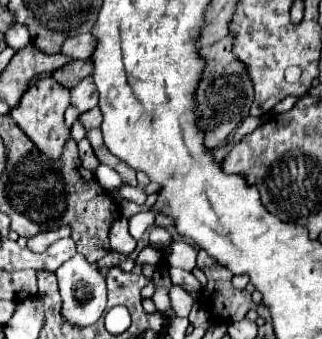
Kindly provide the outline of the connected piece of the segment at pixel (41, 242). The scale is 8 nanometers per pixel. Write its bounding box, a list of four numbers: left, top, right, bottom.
[27,228,69,252]

